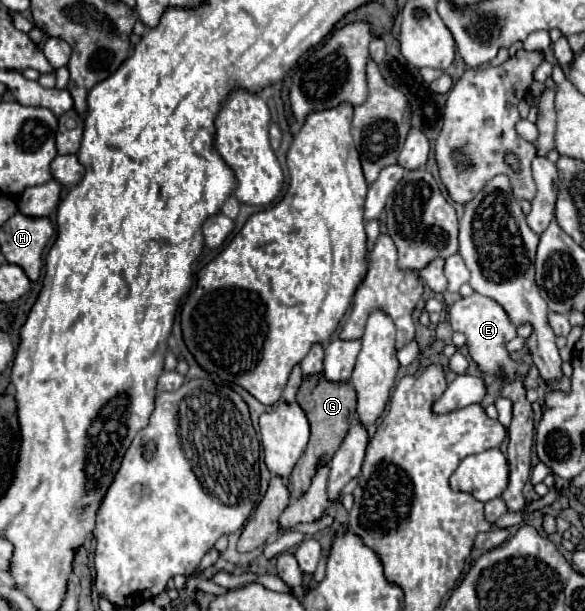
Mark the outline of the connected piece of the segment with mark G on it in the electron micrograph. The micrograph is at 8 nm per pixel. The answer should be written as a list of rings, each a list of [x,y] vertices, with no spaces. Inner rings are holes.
[[[317,376],[313,380],[319,382],[317,390],[309,388],[307,392],[297,394],[297,404],[307,414],[307,420],[309,420],[309,426],[311,426],[311,440],[309,440],[305,454],[299,458],[297,466],[293,468],[293,472],[287,480],[287,488],[289,488],[291,498],[303,496],[307,492],[311,478],[315,476],[317,468],[321,464],[327,464],[331,460],[331,456],[337,452],[343,438],[347,436],[347,430],[349,430],[353,414],[355,414],[355,404],[357,404],[357,396],[355,396],[355,390],[353,390],[351,384],[329,384],[327,380],[323,380],[323,376]]]

